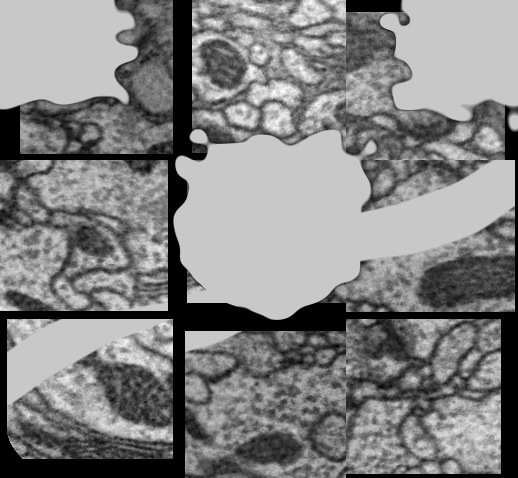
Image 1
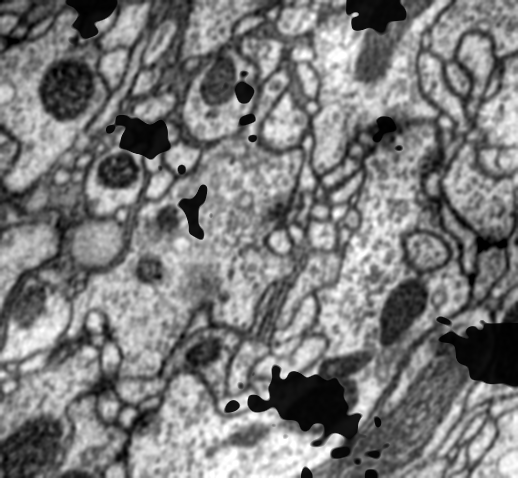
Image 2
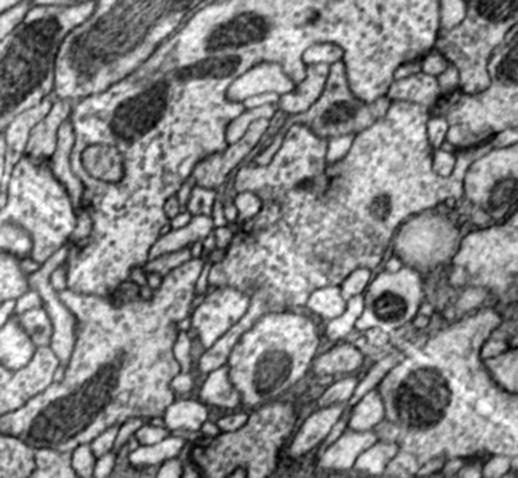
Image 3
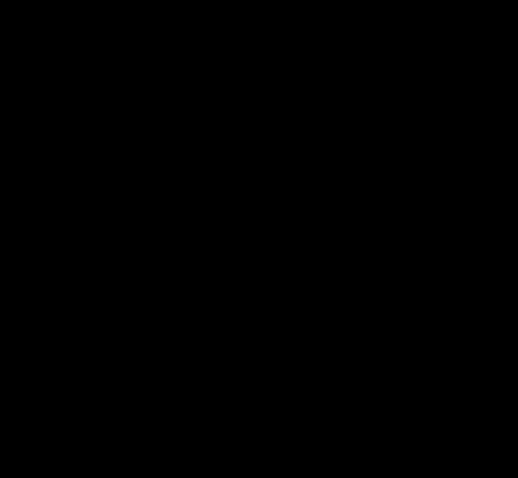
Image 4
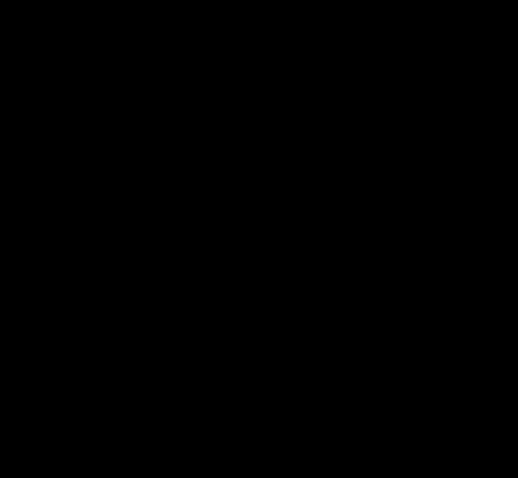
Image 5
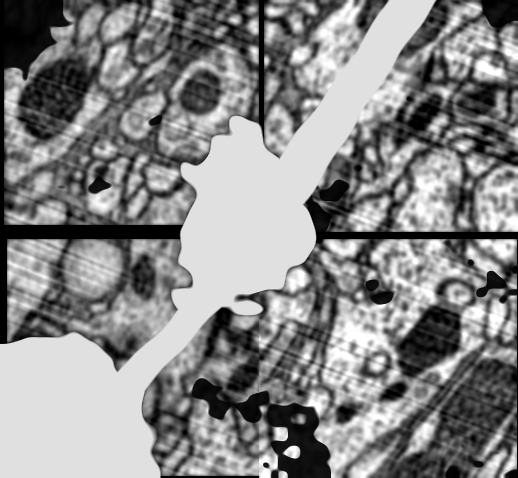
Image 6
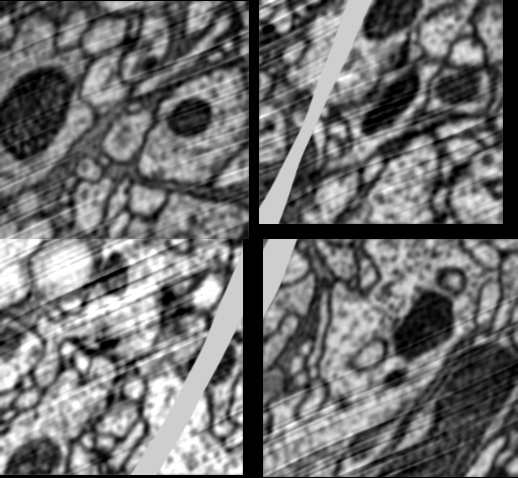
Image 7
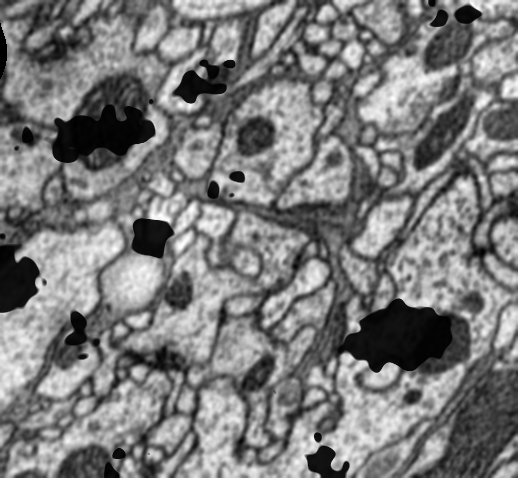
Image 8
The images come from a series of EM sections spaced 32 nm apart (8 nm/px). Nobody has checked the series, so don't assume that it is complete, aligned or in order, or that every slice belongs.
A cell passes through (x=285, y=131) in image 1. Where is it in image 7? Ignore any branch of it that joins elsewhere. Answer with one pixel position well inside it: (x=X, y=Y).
(x=145, y=201)

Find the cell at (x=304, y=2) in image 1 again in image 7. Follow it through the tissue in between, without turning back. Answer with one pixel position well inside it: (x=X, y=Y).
(x=102, y=87)

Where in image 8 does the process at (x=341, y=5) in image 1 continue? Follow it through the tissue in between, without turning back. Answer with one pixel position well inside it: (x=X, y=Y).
(x=182, y=40)

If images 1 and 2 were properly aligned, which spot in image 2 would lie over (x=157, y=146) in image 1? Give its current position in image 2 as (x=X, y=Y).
(x=137, y=269)

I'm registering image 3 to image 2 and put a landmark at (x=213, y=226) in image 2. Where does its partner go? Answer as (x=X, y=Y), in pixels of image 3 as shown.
(x=307, y=232)

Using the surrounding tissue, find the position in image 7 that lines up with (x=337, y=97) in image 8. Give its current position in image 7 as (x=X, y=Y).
(x=269, y=64)

